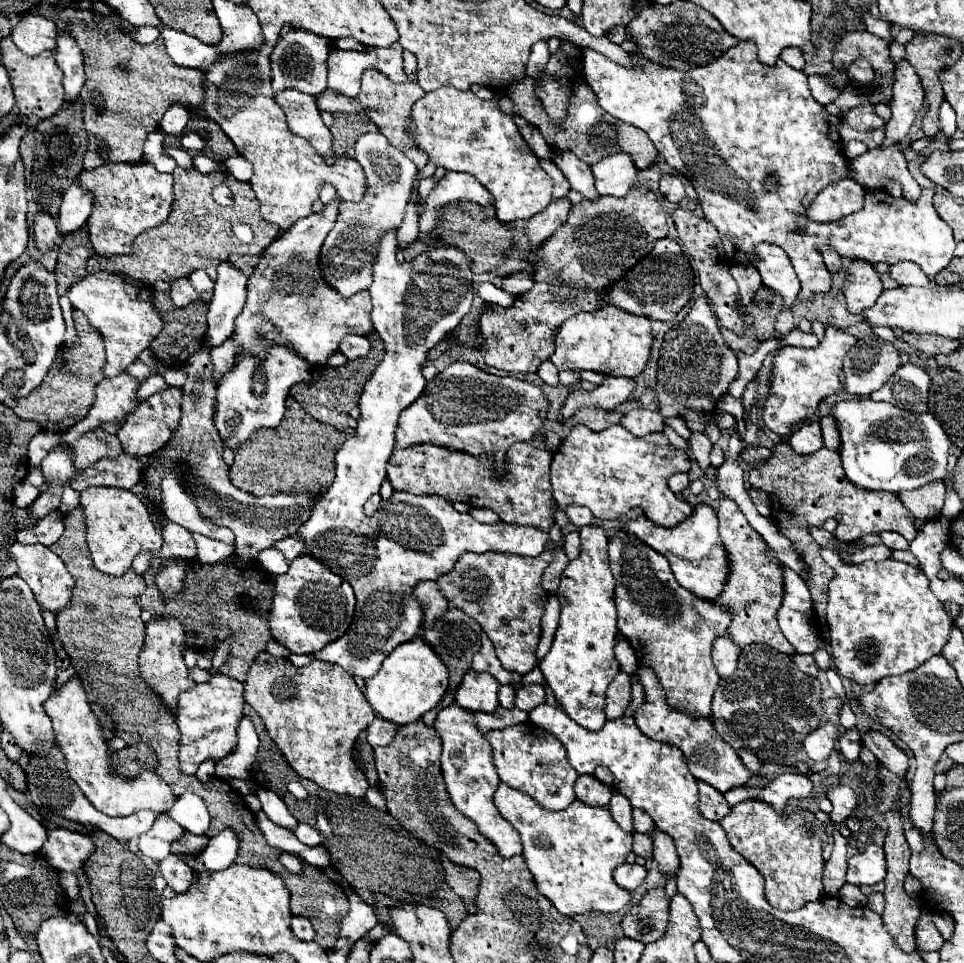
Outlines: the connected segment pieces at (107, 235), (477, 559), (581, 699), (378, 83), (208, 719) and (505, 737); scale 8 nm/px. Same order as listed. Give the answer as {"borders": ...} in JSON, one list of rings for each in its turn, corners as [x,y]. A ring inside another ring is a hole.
{"borders":[[[[106,164],[96,170],[82,170],[78,184],[94,196],[92,214],[86,222],[92,248],[98,256],[112,258],[132,254],[134,238],[168,218],[172,207],[172,174],[160,174],[154,166]]],[[[554,523],[549,531],[550,546],[536,558],[498,552],[466,552],[460,556],[452,572],[438,578],[438,586],[448,604],[472,616],[492,640],[504,670],[518,672],[520,676],[528,674],[538,664],[536,646],[540,640],[544,606],[548,602],[548,592],[542,588],[542,572],[552,560],[554,548],[560,542],[560,534],[562,532],[558,524]]],[[[584,526],[580,528],[580,538],[582,552],[564,570],[556,592],[562,608],[560,626],[550,652],[538,666],[562,710],[586,730],[600,730],[606,722],[606,688],[620,672],[620,664],[614,658],[618,634],[614,576],[608,566],[608,538],[604,530],[600,526]]],[[[366,70],[366,72],[364,72],[364,78],[362,78],[362,90],[360,90],[360,94],[358,94],[356,98],[346,98],[346,96],[342,96],[342,94],[327,88],[316,98],[316,102],[318,102],[318,108],[320,108],[320,110],[328,110],[328,112],[332,112],[332,114],[344,110],[344,112],[356,112],[356,114],[366,114],[366,116],[370,116],[370,120],[372,120],[372,122],[380,128],[380,132],[392,142],[392,146],[396,146],[400,152],[404,152],[404,154],[416,164],[418,174],[420,174],[420,170],[428,164],[428,158],[426,158],[426,154],[422,154],[422,150],[418,150],[418,146],[414,146],[414,140],[410,138],[410,134],[406,134],[406,126],[410,126],[410,114],[414,102],[422,98],[424,94],[424,90],[422,90],[416,82],[408,81],[406,84],[394,84],[394,82],[390,82],[384,74],[380,74],[378,70]]],[[[212,672],[210,680],[204,684],[196,684],[186,690],[178,698],[178,706],[174,710],[176,724],[180,730],[180,767],[186,774],[196,774],[198,766],[204,760],[220,762],[228,754],[234,752],[236,746],[236,728],[242,720],[242,682],[224,676],[220,672]]],[[[516,724],[504,730],[490,730],[484,736],[492,746],[492,760],[502,782],[530,794],[548,810],[562,810],[576,800],[574,782],[578,774],[568,762],[566,748],[554,734],[540,734],[534,724]]]]}

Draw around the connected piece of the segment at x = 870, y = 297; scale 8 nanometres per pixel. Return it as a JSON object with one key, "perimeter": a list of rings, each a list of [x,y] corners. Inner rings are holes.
{"perimeter":[[[854,260],[848,266],[846,276],[844,276],[842,294],[846,298],[846,306],[848,306],[850,314],[860,314],[866,308],[874,306],[874,302],[882,290],[884,288],[882,288],[880,276],[872,264]]]}

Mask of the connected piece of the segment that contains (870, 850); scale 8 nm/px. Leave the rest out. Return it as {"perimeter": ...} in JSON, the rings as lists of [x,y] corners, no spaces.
{"perimeter":[[[868,846],[862,854],[848,858],[848,884],[878,884],[884,878],[884,852],[880,846]]]}

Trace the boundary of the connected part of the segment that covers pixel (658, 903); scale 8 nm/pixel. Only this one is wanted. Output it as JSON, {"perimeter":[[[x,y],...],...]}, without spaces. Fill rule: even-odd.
{"perimeter":[[[664,888],[648,890],[638,906],[634,906],[622,920],[622,930],[626,936],[640,940],[644,944],[658,940],[668,926],[670,898]]]}

